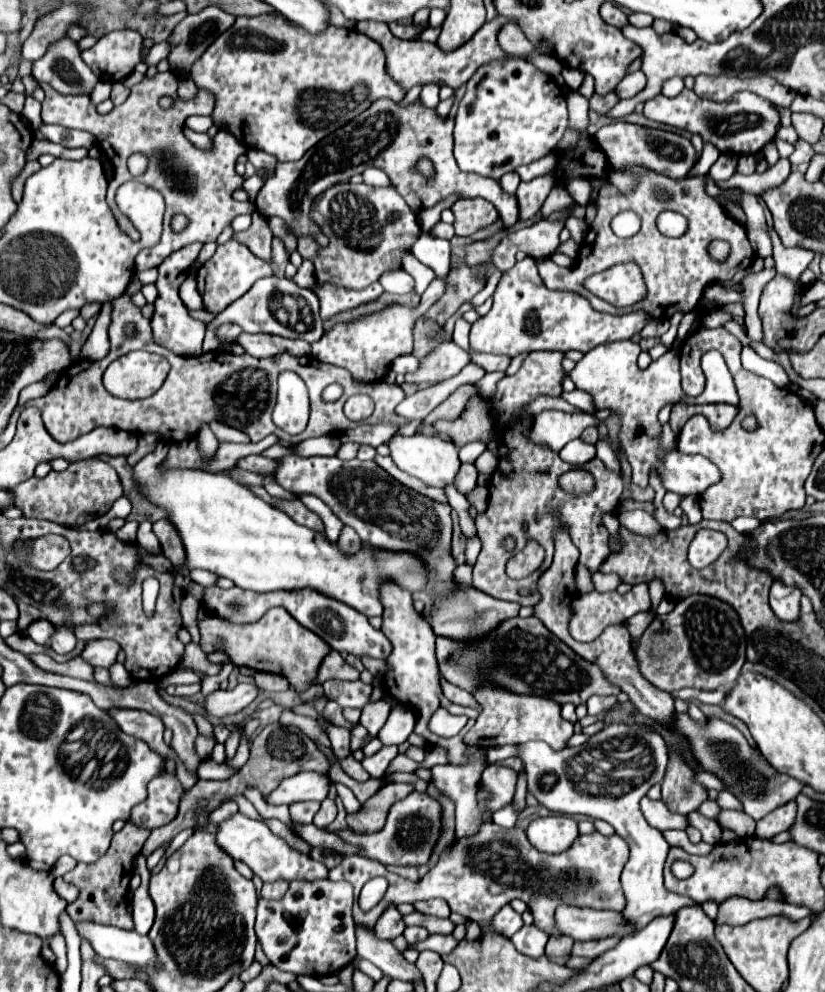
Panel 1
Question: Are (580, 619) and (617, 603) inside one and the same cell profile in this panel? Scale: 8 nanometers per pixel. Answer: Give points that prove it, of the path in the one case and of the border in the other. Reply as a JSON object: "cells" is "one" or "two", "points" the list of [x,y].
{"cells":"one","points":[[616,614],[620,605]]}

